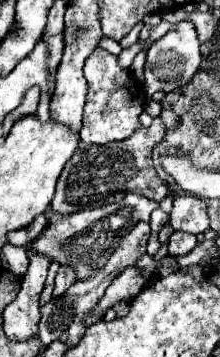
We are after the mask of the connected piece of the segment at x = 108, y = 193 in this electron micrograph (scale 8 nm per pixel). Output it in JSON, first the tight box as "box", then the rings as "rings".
{"box":[51,117,167,213],"rings":[[[155,117],[151,127],[141,127],[123,141],[107,145],[91,145],[81,141],[79,149],[75,151],[75,157],[71,157],[71,161],[65,165],[57,181],[57,193],[51,201],[51,209],[59,213],[73,213],[103,207],[121,201],[125,193],[135,193],[147,199],[163,201],[167,197],[167,189],[163,181],[157,177],[151,161],[153,145],[163,139],[163,133],[165,133],[163,121],[161,117]]]}

